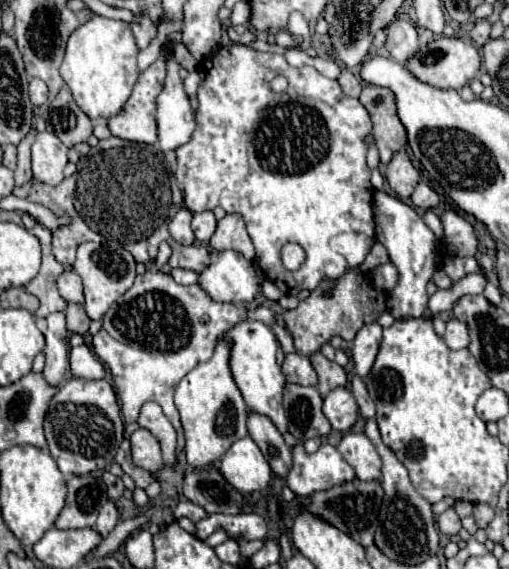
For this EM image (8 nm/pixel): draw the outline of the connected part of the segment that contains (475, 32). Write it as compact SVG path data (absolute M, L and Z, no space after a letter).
M478 20L476 24L474 24L474 28L470 30L470 38L474 40L474 44L480 48L480 46L484 46L488 40L490 40L490 22L488 20Z

